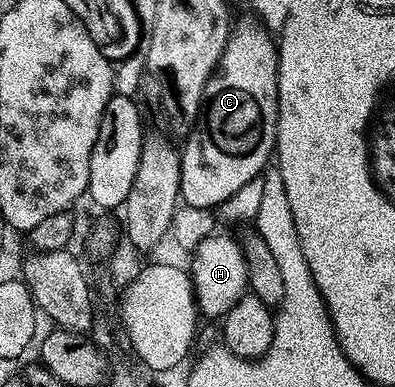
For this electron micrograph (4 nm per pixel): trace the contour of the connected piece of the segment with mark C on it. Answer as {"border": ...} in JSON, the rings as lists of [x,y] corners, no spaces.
{"border":[[[252,19],[241,20],[238,24],[236,21],[235,27],[230,31],[229,41],[223,50],[221,61],[217,63],[217,71],[213,73],[213,77],[205,87],[203,107],[200,116],[197,118],[195,131],[188,137],[190,140],[186,142],[185,148],[183,144],[183,151],[181,152],[181,200],[191,208],[213,210],[216,209],[218,204],[227,202],[227,198],[231,198],[231,194],[235,194],[235,190],[241,189],[242,186],[247,186],[247,182],[258,179],[262,175],[277,147],[277,54],[279,48],[275,43],[274,37],[273,40],[269,37],[272,36],[270,29],[266,28],[260,19]]]}

